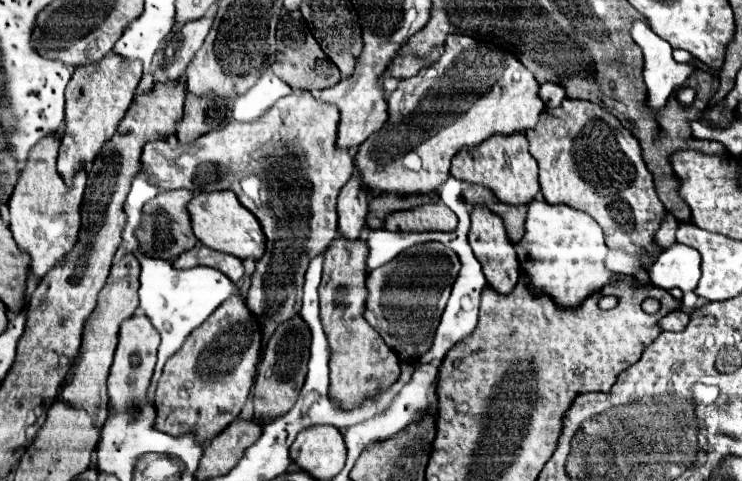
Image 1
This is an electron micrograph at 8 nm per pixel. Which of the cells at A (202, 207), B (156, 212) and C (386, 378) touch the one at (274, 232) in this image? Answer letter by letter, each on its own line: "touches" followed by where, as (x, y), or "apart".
A: touches (246, 209)
B: touches (179, 188)
C: touches (331, 243)

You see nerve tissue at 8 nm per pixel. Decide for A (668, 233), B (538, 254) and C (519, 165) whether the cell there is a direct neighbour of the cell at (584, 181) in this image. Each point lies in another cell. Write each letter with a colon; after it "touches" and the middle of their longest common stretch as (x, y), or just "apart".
A: touches (655, 233)
B: touches (579, 210)
C: touches (535, 160)

